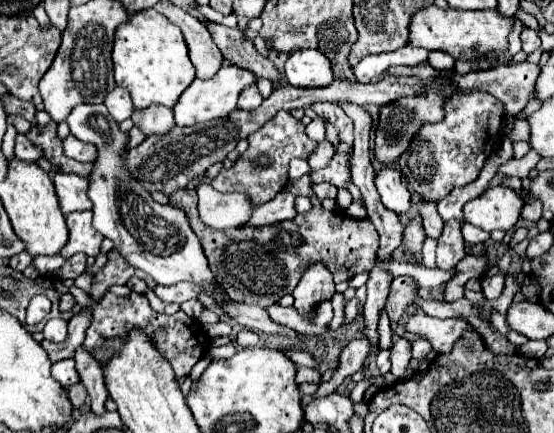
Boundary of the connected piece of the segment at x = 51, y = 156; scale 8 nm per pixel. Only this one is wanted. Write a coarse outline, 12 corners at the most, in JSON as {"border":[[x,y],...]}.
{"border":[[57,123],[35,125],[27,139],[43,151],[57,165],[57,173],[91,175],[93,163],[65,157]]}

